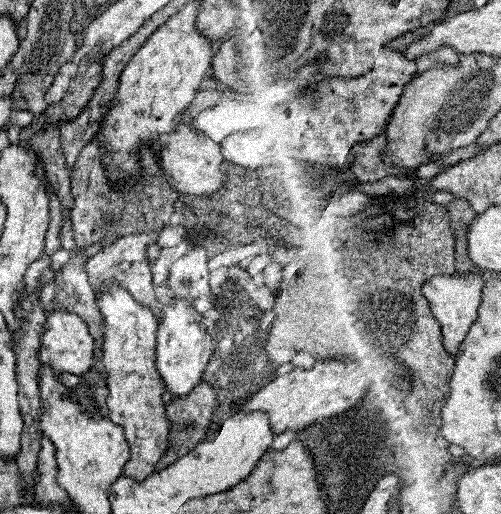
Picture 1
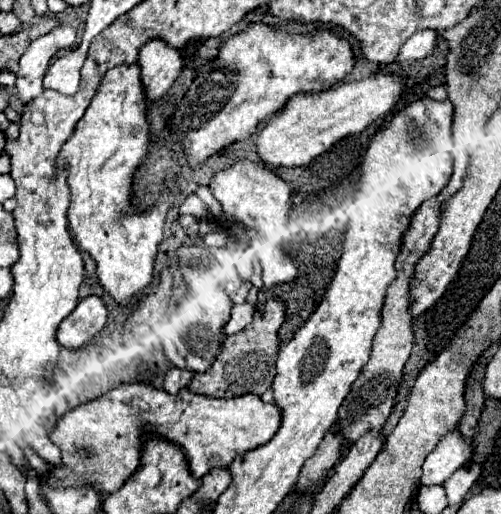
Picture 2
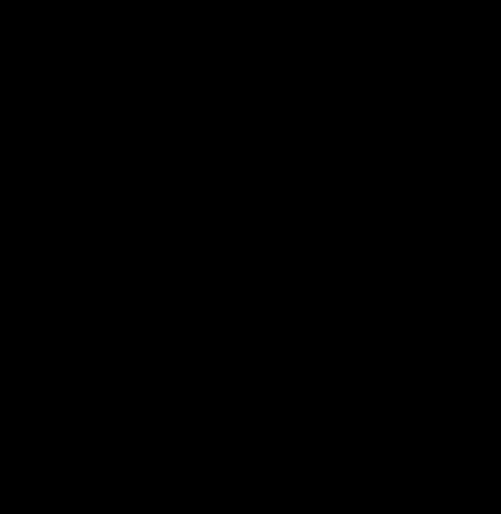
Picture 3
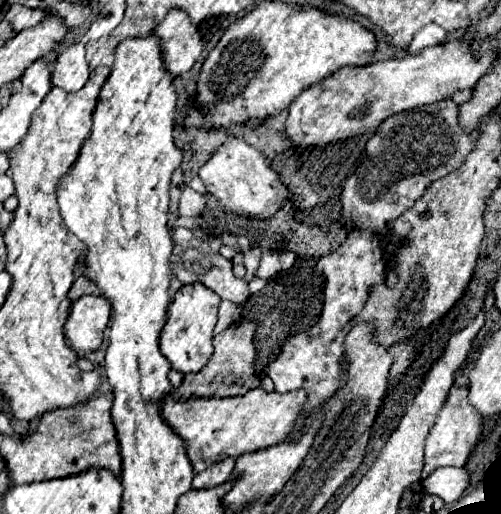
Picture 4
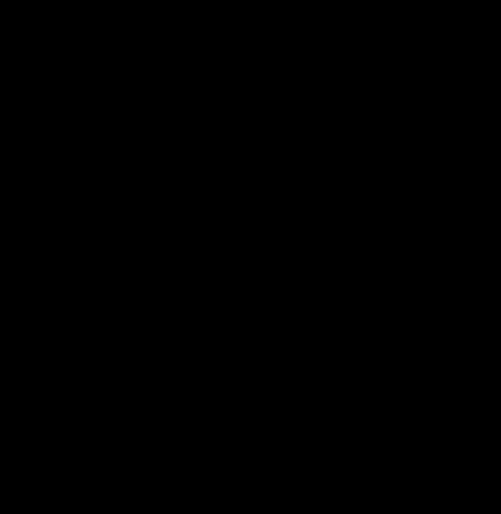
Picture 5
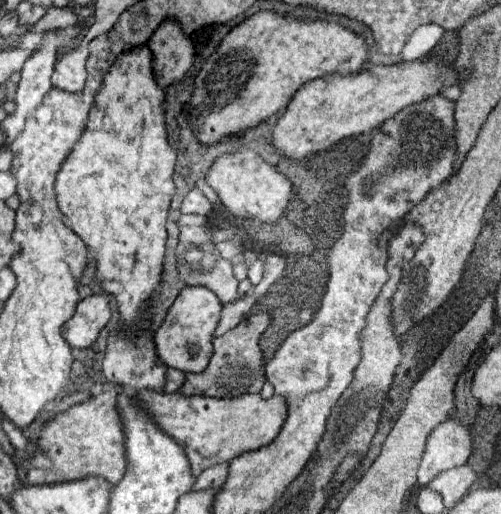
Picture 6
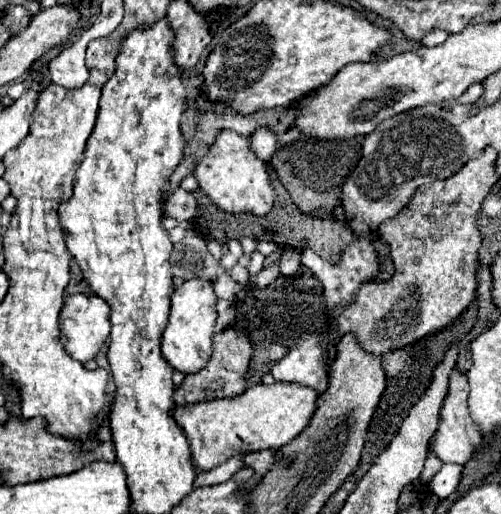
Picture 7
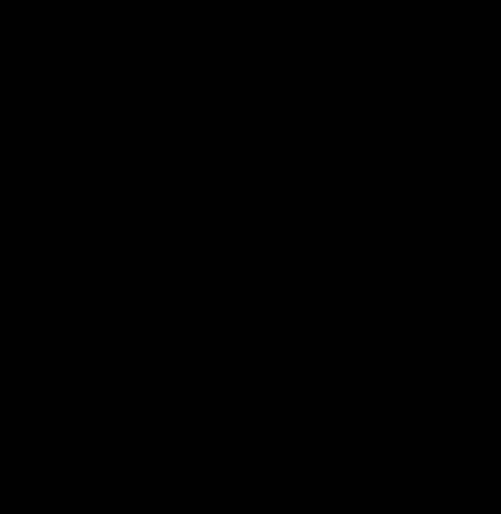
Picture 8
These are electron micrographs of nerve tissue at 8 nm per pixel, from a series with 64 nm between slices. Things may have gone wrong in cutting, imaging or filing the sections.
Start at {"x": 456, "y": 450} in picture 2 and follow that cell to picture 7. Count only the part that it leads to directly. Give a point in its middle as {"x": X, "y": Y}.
{"x": 456, "y": 439}

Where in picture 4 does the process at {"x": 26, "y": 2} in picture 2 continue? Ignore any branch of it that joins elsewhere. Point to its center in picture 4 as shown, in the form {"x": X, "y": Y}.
{"x": 23, "y": 18}

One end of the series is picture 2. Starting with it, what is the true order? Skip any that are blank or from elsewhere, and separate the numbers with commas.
2, 6, 4, 7, 1

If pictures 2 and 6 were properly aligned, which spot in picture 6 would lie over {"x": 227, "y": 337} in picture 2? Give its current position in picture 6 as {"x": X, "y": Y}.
{"x": 222, "y": 340}

